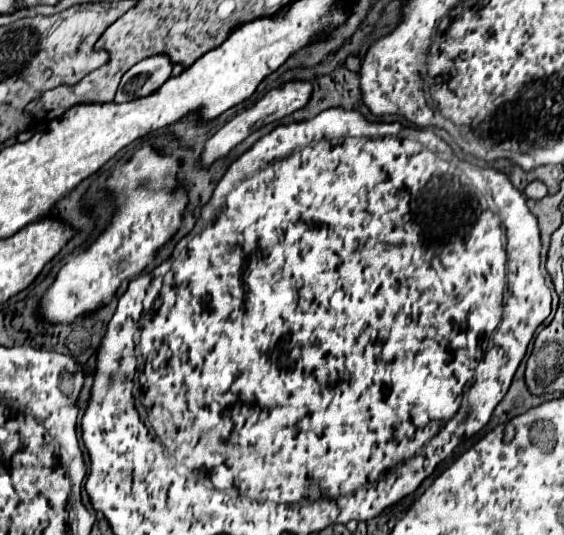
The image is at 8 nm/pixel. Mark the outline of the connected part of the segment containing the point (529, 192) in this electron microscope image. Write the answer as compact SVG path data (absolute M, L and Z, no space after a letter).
M533 180L533 182L529 182L527 188L525 188L525 196L527 196L527 198L533 198L533 200L543 198L545 194L547 194L547 186L545 186L541 180Z

